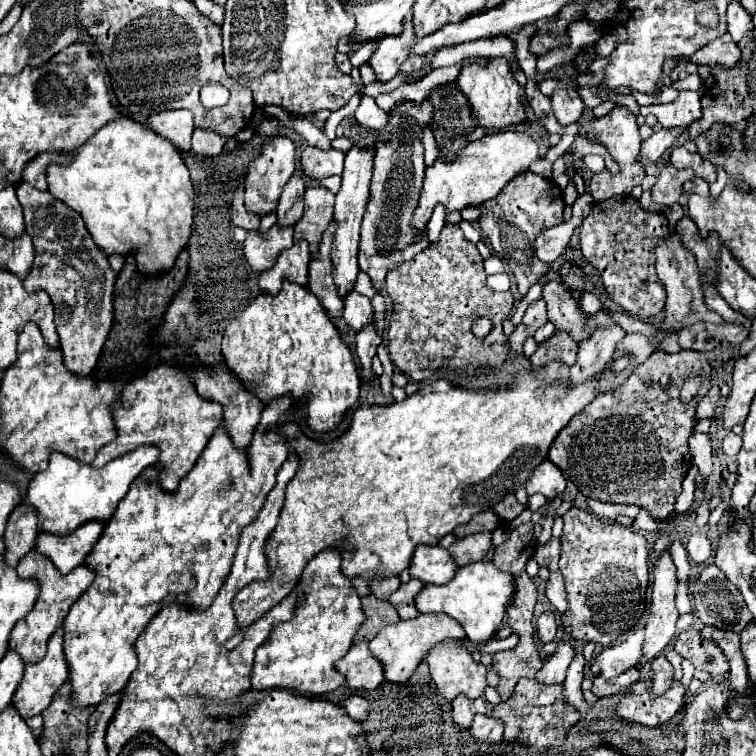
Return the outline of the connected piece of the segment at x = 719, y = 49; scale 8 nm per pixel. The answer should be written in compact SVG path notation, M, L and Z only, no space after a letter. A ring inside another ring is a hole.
M723 34L713 42L709 42L707 46L703 46L701 50L697 50L697 54L691 56L691 62L705 64L705 66L715 66L715 64L733 66L739 60L739 56L741 52L733 42L733 38L729 34Z

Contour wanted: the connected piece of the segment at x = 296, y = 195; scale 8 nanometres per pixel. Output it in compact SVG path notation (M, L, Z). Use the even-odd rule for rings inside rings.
M295 172L289 182L283 188L283 194L277 204L277 222L281 226L295 224L303 214L303 192L305 192L305 180L299 172Z

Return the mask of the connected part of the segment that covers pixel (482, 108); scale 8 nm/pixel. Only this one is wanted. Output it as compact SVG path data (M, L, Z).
M467 58L463 60L461 72L459 72L459 88L469 98L473 114L479 120L479 126L483 128L505 128L509 124L517 124L525 120L523 110L523 88L515 82L511 68L507 60L503 58L489 58L487 64L479 64L479 58Z

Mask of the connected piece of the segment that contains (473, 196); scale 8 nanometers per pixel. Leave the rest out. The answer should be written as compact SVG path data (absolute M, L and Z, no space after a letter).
M503 130L471 142L471 146L463 148L463 152L455 162L445 162L441 158L435 160L433 166L425 168L423 192L413 216L415 228L423 230L427 226L427 220L431 218L431 212L437 202L441 202L447 208L447 212L453 212L495 198L509 180L529 170L529 166L537 158L539 158L539 144L533 136L517 130Z

